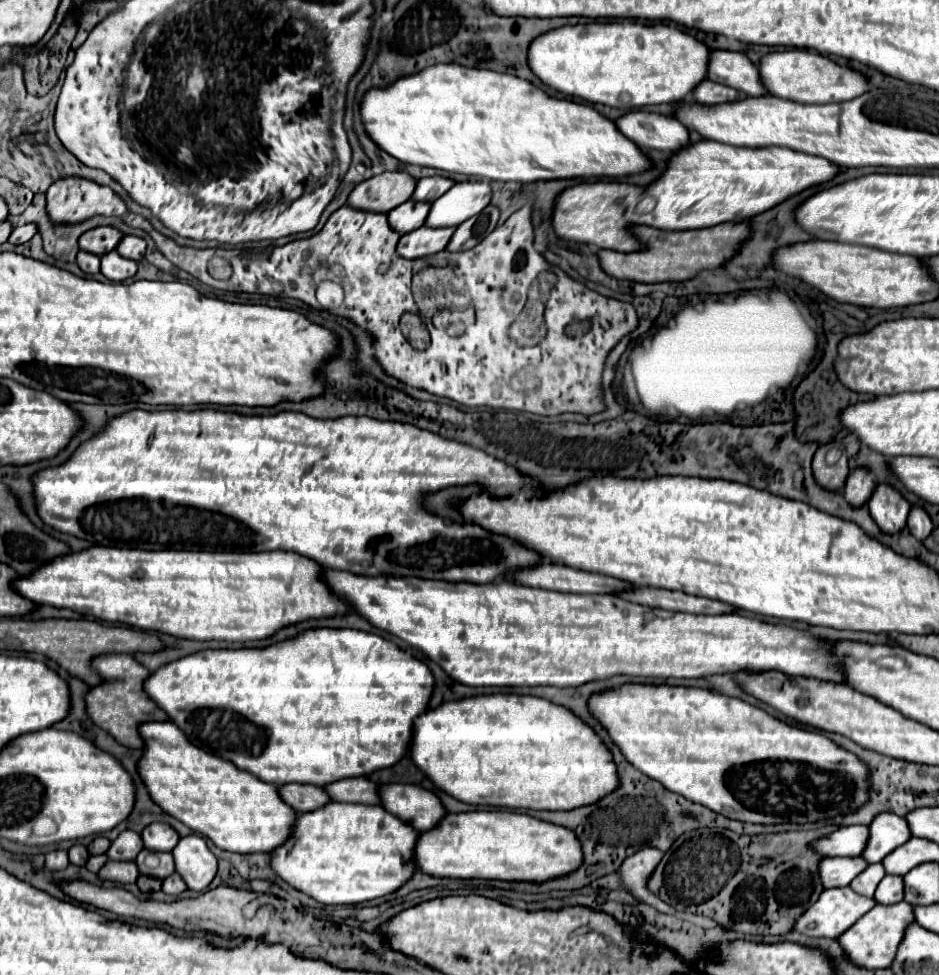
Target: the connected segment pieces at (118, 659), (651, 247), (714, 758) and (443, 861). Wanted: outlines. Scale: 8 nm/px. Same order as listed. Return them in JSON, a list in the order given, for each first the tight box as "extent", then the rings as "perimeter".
[{"extent":[86,653,168,749],"perimeter":[[[112,653],[112,655],[100,655],[98,657],[98,673],[102,677],[100,685],[90,687],[86,691],[86,713],[88,713],[88,717],[94,721],[94,725],[104,729],[108,735],[112,735],[120,745],[140,749],[142,739],[140,739],[136,727],[140,723],[146,723],[146,721],[166,721],[168,719],[166,713],[162,709],[158,709],[146,697],[146,693],[142,689],[142,683],[150,675],[150,671],[144,669],[138,661],[134,661],[132,655]]]},{"extent":[596,223,750,283],"perimeter":[[[722,223],[706,229],[692,231],[660,231],[644,225],[632,225],[630,233],[644,245],[640,251],[618,253],[610,249],[596,251],[602,271],[616,279],[630,279],[638,283],[662,283],[662,281],[686,281],[700,269],[720,267],[738,247],[740,241],[748,237],[750,227],[746,223]]]},{"extent":[588,683,868,823],"perimeter":[[[624,683],[592,693],[588,711],[638,771],[660,781],[670,791],[730,819],[750,823],[806,823],[852,813],[868,799],[868,769],[854,753],[838,747],[820,733],[788,725],[742,699],[696,687]]]},{"extent":[414,811,582,881],"perimeter":[[[466,811],[448,813],[436,827],[418,835],[414,863],[418,873],[454,879],[502,879],[546,881],[566,875],[582,863],[576,835],[560,825],[526,819],[512,811]]]}]

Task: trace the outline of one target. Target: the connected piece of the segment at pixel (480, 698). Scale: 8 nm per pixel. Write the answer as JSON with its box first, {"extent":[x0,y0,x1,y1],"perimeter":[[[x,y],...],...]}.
{"extent":[410,693,618,811],"perimeter":[[[494,693],[494,695],[474,695],[466,699],[456,699],[456,701],[446,701],[438,705],[436,709],[424,711],[420,717],[414,721],[414,731],[412,731],[412,743],[410,743],[410,757],[414,765],[444,793],[452,795],[458,801],[472,803],[472,805],[494,805],[494,807],[506,807],[506,809],[550,809],[550,811],[568,811],[574,807],[582,807],[588,803],[596,803],[600,797],[608,795],[614,791],[618,785],[618,775],[616,775],[616,765],[612,761],[610,751],[604,747],[604,743],[594,735],[594,731],[584,725],[574,713],[570,713],[566,707],[554,705],[546,699],[532,697],[532,695],[514,695],[514,693]]]}

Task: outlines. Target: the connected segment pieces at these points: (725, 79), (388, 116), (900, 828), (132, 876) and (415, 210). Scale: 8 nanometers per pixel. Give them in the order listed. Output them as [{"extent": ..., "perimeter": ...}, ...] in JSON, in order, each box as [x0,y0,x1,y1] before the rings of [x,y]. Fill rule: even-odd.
[{"extent":[708,49,764,97],"perimeter":[[[712,49],[708,59],[708,79],[714,83],[722,83],[734,89],[744,91],[746,95],[760,97],[764,95],[764,87],[758,81],[758,69],[748,61],[744,53]]]},{"extent":[360,63,650,183],"perimeter":[[[438,63],[416,75],[406,75],[386,87],[372,87],[360,103],[368,137],[402,163],[440,169],[456,175],[488,177],[494,181],[530,183],[538,179],[626,177],[650,167],[646,155],[616,131],[614,123],[594,107],[546,95],[532,83],[490,69]]]},{"extent":[862,813,910,863],"perimeter":[[[894,813],[876,815],[868,829],[870,829],[868,847],[864,849],[862,855],[864,859],[868,859],[868,863],[882,861],[890,851],[894,851],[898,845],[910,839],[908,823],[904,821],[904,817],[898,817]]]},{"extent":[98,861,140,885],"perimeter":[[[108,861],[98,873],[102,881],[112,881],[112,883],[122,883],[122,885],[136,883],[138,875],[140,873],[134,861]]]},{"extent":[388,201,430,235],"perimeter":[[[406,201],[406,203],[398,205],[396,209],[388,211],[388,223],[400,235],[410,233],[410,231],[414,231],[414,229],[418,229],[418,227],[424,225],[428,209],[430,209],[428,203]]]}]

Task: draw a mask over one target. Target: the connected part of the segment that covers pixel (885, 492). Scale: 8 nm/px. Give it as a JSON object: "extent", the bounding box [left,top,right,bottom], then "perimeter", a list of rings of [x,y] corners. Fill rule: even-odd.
{"extent":[868,485,910,533],"perimeter":[[[878,485],[872,493],[872,499],[868,501],[870,515],[876,521],[876,525],[886,533],[896,533],[906,527],[910,503],[892,487]]]}

